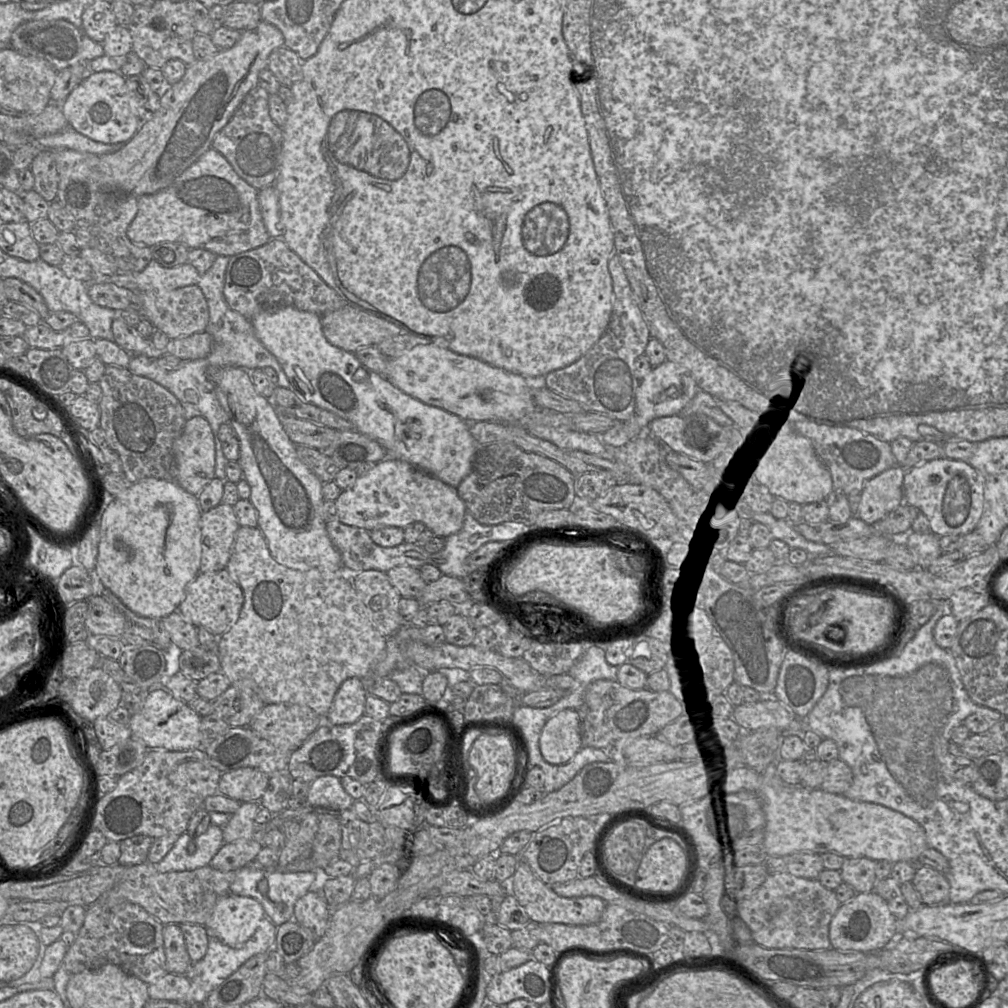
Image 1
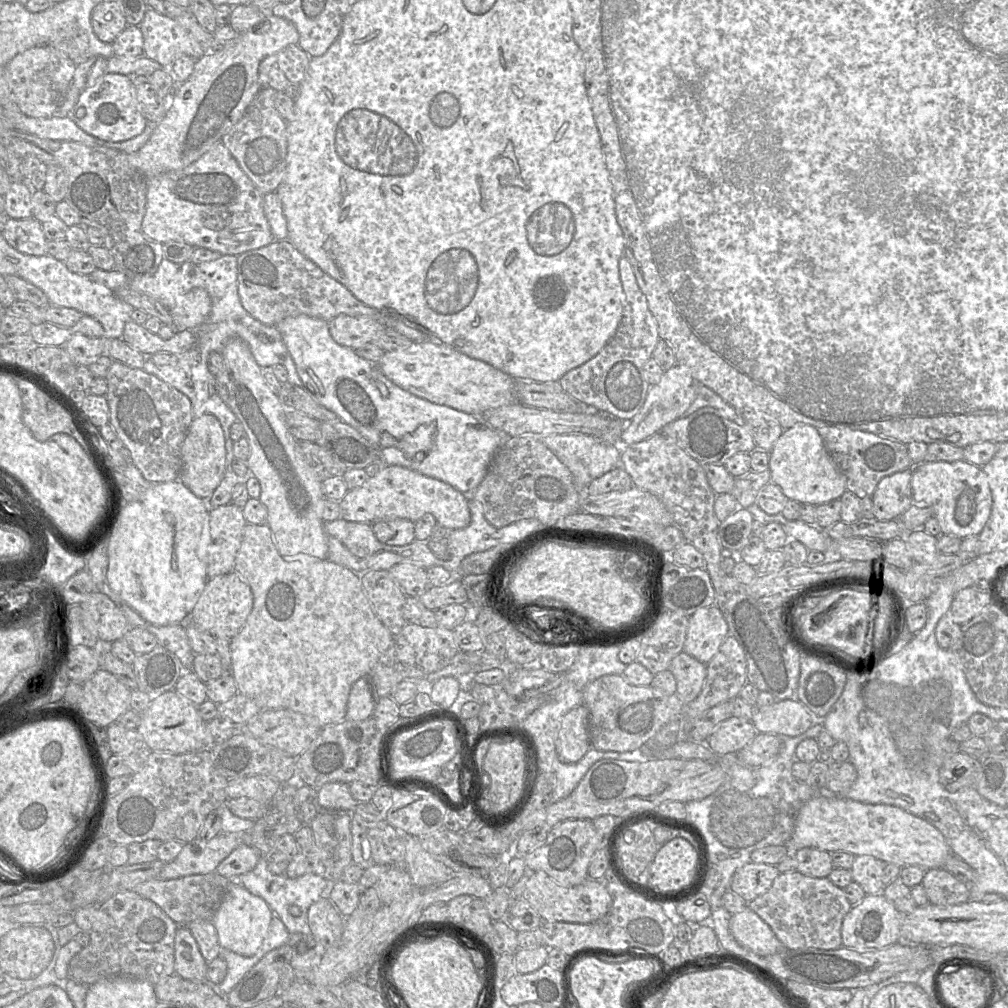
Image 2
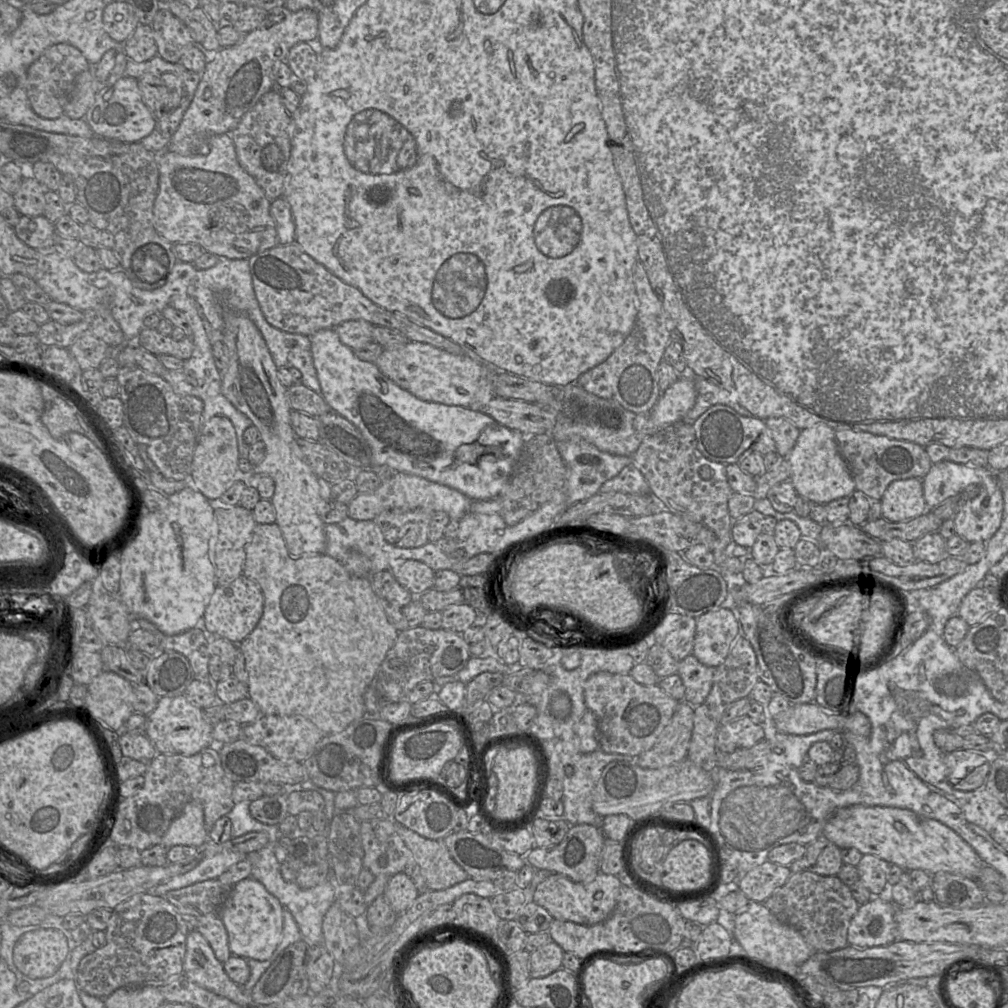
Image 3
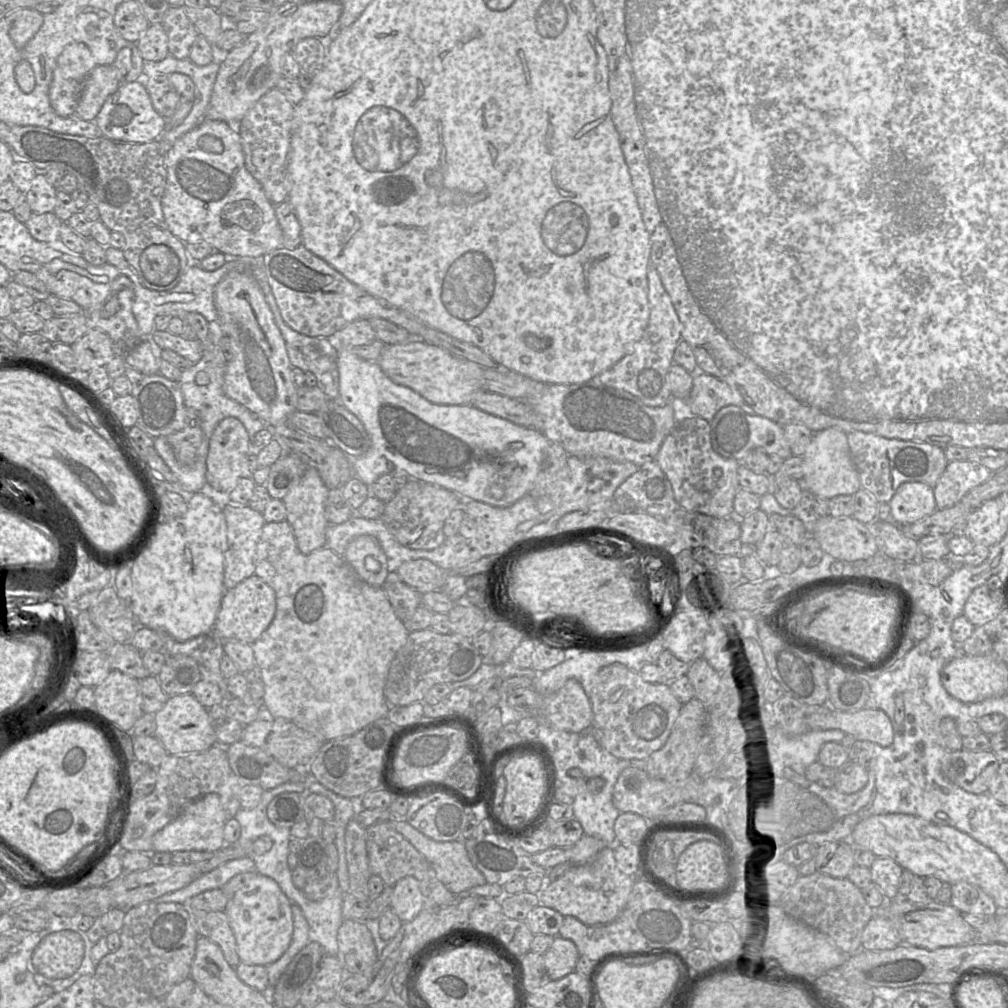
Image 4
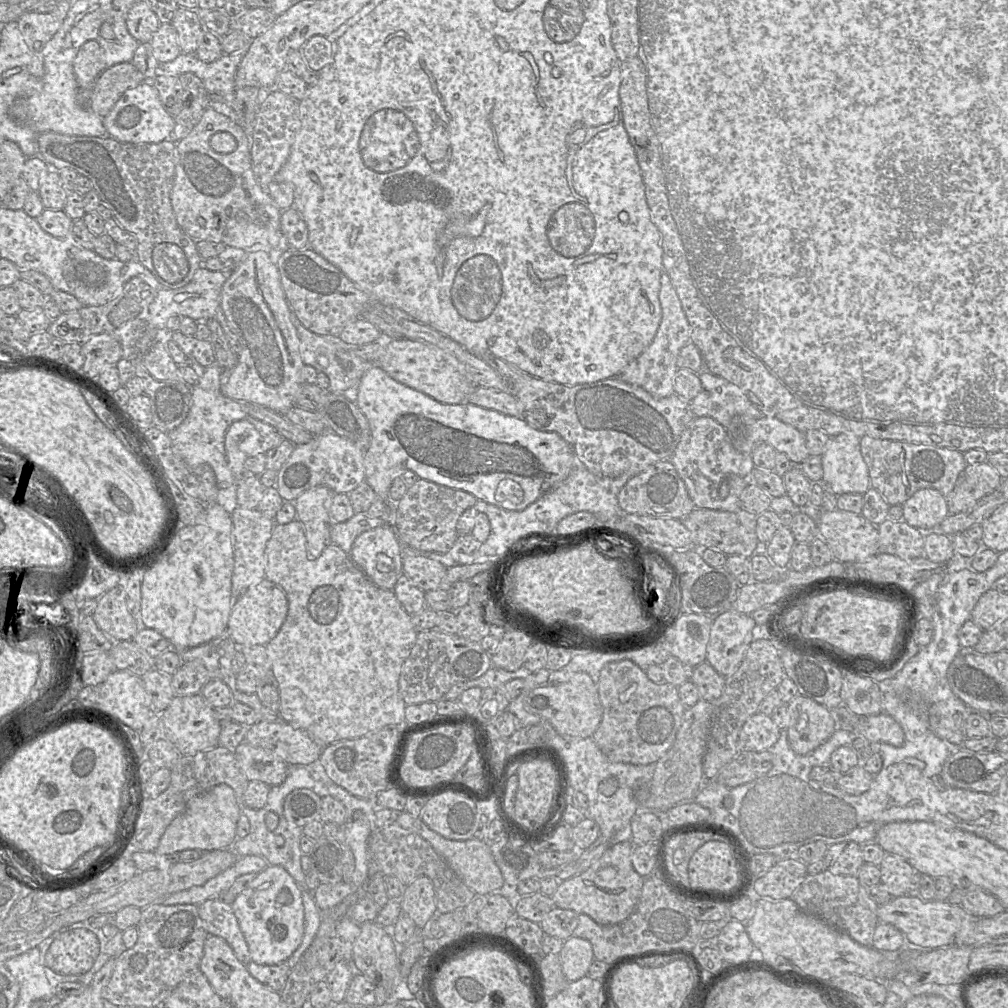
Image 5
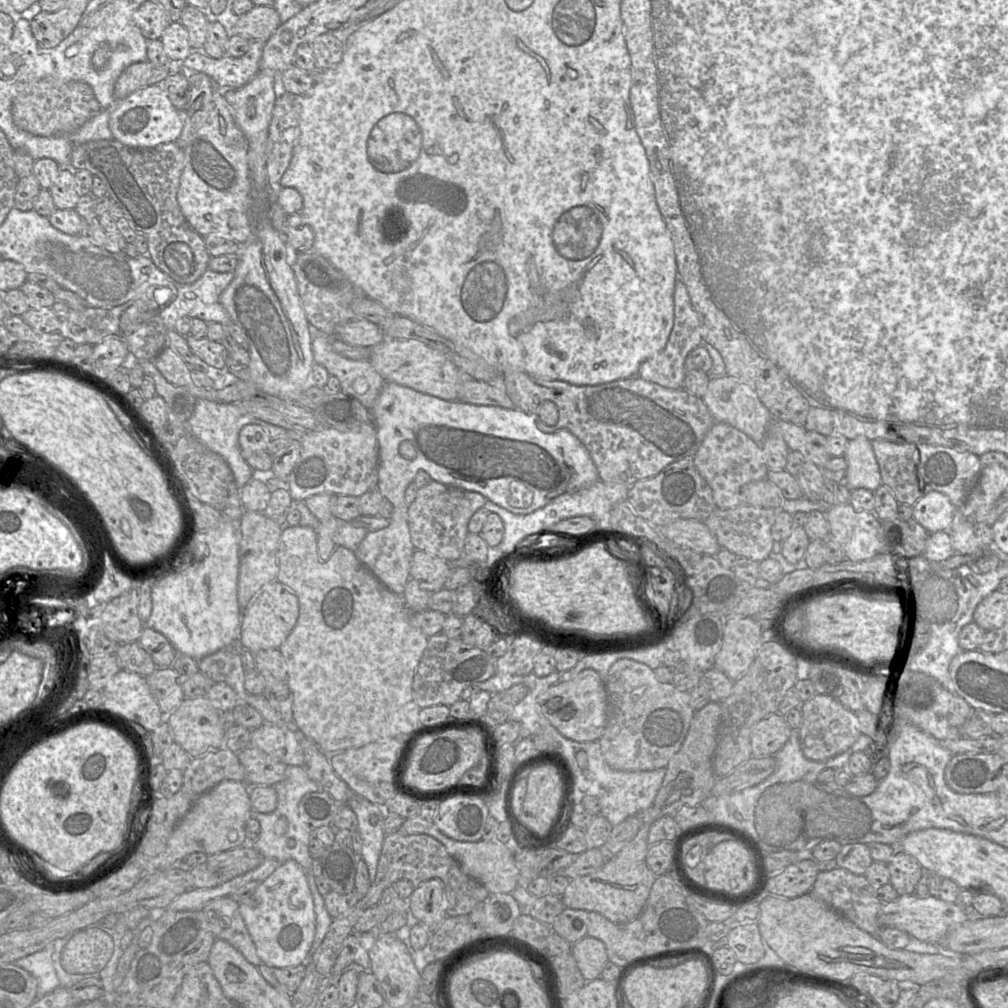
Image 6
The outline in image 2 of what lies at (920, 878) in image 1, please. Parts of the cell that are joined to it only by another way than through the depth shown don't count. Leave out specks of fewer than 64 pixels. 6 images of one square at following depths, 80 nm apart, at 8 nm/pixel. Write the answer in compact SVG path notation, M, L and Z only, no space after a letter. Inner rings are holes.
M944 868L926 870L921 885L931 904L957 905L972 899L970 885Z

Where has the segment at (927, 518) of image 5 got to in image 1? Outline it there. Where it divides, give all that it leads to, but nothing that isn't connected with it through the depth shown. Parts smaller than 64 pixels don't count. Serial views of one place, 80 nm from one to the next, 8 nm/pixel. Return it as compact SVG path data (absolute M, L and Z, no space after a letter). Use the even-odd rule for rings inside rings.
M895 465L870 479L859 495L860 503L853 517L873 525L901 506L905 472L902 466Z

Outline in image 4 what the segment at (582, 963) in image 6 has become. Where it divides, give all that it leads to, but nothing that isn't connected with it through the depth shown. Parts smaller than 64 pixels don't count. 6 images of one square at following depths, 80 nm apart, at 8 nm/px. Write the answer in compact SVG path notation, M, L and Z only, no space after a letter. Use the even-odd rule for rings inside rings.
M554 937L551 947L543 954L547 977L556 980L574 972L579 957L578 949L571 940Z

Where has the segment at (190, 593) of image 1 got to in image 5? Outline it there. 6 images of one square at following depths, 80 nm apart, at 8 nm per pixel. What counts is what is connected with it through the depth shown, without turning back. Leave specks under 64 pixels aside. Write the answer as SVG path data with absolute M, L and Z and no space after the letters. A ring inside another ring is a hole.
M262 579L251 585L234 603L226 628L238 646L267 645L279 632L288 613L285 591L277 584Z

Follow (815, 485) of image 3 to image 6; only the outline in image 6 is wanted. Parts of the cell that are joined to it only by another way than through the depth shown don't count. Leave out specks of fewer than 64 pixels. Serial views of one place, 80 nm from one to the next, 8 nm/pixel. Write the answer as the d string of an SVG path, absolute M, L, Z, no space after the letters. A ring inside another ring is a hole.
M865 437L848 440L843 454L847 470L844 484L850 489L875 491L882 485L881 475L871 441Z

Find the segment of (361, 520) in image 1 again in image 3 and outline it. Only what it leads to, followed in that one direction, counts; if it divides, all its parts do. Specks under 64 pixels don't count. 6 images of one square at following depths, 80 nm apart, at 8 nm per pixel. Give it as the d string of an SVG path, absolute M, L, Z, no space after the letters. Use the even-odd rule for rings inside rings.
M396 472L385 479L372 493L358 493L347 505L348 517L354 520L373 520L384 511L392 509L413 510L423 508L445 512L450 520L460 520L470 512L472 500L461 492L431 482L419 476Z

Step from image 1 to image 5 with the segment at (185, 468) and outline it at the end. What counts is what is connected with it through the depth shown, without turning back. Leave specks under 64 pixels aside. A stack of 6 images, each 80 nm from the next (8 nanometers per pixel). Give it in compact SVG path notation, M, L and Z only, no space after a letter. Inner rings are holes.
M246 420L235 421L229 426L224 448L229 469L237 484L245 475L245 461L259 453L262 438L257 429Z

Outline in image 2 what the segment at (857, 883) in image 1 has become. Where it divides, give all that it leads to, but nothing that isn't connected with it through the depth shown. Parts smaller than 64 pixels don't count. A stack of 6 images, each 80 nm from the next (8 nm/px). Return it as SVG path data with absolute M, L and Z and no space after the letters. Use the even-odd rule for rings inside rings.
M872 855L855 856L851 873L853 881L862 886L866 894L882 894L884 885L884 868L887 862Z

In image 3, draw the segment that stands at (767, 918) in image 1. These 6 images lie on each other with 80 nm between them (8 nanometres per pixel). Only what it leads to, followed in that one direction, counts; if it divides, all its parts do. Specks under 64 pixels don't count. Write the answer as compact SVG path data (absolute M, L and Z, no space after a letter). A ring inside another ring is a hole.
M809 870L792 873L786 883L776 889L763 904L779 921L797 930L816 951L834 951L848 946L848 927L860 907L852 896L850 887L844 884L836 875L823 876Z

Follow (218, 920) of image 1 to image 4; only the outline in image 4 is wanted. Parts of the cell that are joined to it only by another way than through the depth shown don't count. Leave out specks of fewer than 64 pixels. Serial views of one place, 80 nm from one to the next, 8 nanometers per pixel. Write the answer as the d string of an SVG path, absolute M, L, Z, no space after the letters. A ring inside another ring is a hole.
M260 874L230 898L224 911L235 936L241 962L268 965L286 952L293 935L292 905L274 879Z

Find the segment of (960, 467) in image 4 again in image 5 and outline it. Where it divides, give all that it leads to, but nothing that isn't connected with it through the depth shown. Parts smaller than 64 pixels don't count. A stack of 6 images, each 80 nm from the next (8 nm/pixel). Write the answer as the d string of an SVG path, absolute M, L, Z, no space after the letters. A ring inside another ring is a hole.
M987 462L969 464L952 492L946 496L949 514L966 512L981 499L996 491L1003 478Z

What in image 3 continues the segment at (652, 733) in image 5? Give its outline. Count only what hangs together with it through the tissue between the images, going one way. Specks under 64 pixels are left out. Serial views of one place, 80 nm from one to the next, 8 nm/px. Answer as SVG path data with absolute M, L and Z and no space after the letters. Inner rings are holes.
M598 672L588 678L584 701L596 718L599 748L632 757L638 757L655 745L680 703L658 685L642 685L629 674L611 672Z

